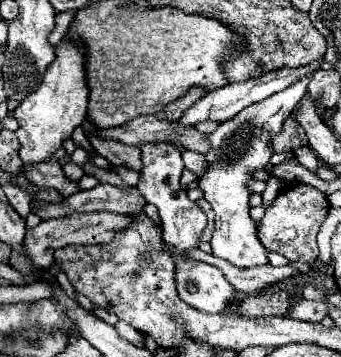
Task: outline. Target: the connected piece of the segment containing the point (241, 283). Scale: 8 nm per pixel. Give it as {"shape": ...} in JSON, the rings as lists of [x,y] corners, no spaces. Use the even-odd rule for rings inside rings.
{"shape":[[[193,249],[189,253],[195,261],[203,261],[203,263],[209,263],[209,265],[215,265],[219,267],[225,277],[229,279],[229,283],[239,291],[239,293],[245,293],[245,295],[257,295],[261,293],[263,289],[279,283],[279,281],[285,281],[289,277],[295,277],[299,275],[299,271],[291,265],[287,267],[271,267],[271,265],[263,265],[263,267],[251,267],[251,269],[241,269],[241,267],[235,267],[231,265],[229,261],[225,259],[219,259],[215,255],[207,255],[203,253],[201,249]]]}

